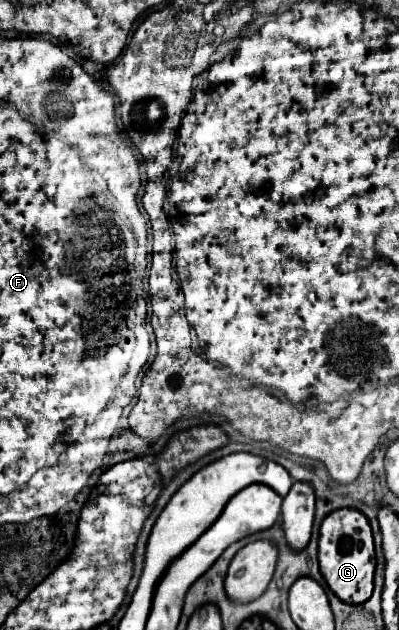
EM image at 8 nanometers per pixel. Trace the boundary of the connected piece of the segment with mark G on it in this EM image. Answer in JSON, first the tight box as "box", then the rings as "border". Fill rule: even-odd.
{"box":[319,509,375,603],"border":[[[337,509],[329,513],[319,531],[319,567],[329,585],[329,589],[345,603],[365,603],[373,593],[373,573],[375,573],[375,549],[373,535],[367,517],[359,509]]]}

